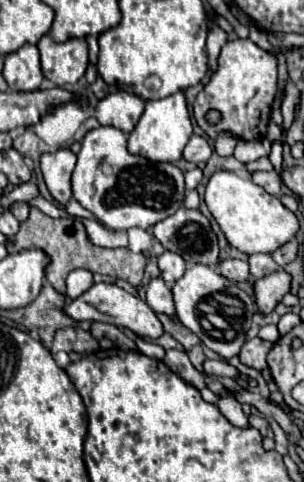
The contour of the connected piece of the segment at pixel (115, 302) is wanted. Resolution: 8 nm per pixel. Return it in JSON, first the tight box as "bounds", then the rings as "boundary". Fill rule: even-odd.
{"bounds":[64,283,162,339],"boundary":[[[94,283],[86,293],[82,293],[78,299],[68,301],[64,311],[76,319],[76,321],[102,321],[102,323],[112,323],[116,327],[126,327],[132,333],[136,333],[138,337],[148,337],[148,339],[156,339],[160,337],[162,331],[162,323],[158,321],[156,313],[148,307],[146,301],[142,301],[140,297],[120,289],[118,285],[110,285],[110,283]]]}

